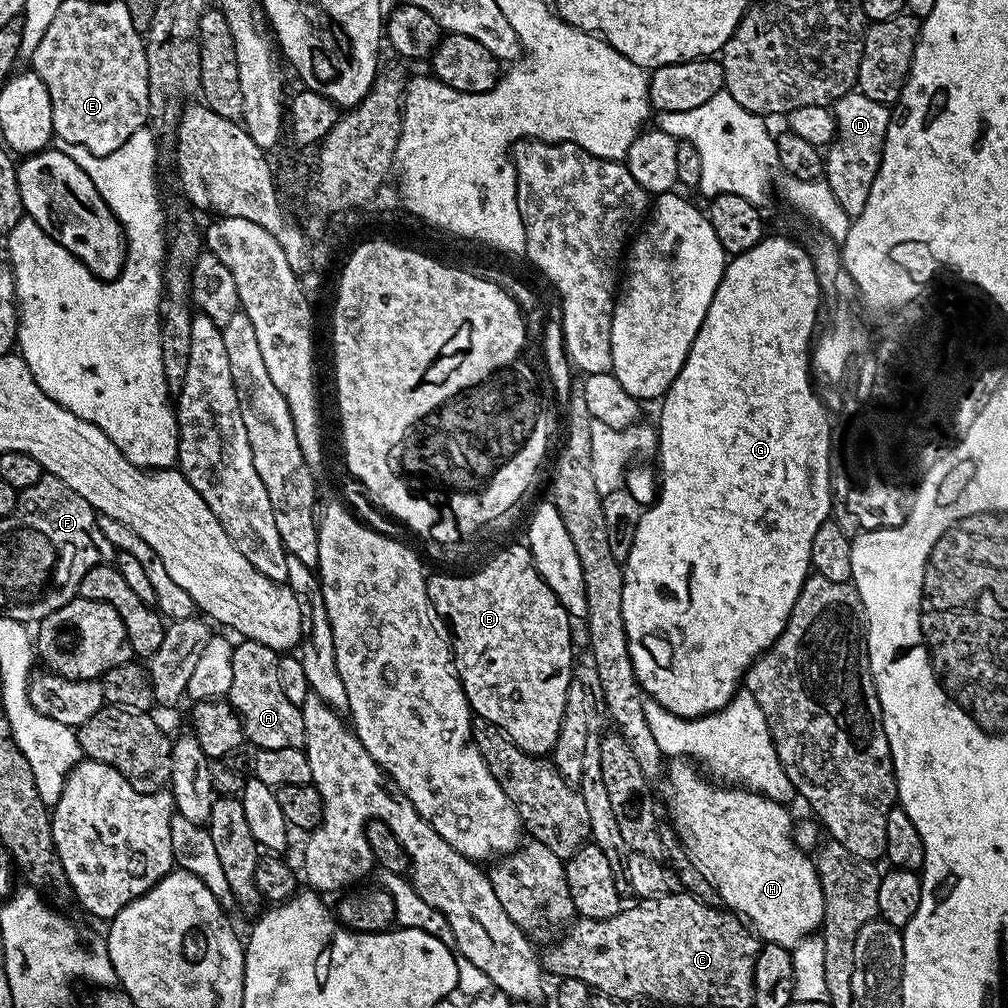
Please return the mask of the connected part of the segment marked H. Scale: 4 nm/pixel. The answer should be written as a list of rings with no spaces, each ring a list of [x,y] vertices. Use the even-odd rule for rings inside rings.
[[[684,758],[673,759],[667,765],[668,812],[672,815],[672,827],[686,846],[694,866],[698,866],[698,870],[702,870],[702,874],[706,874],[708,881],[718,890],[725,909],[747,921],[761,941],[789,950],[795,948],[823,925],[824,895],[813,857],[805,849],[796,847],[794,819],[787,812],[789,809],[743,786],[715,788],[707,775],[704,777],[696,773],[696,768],[695,763]]]

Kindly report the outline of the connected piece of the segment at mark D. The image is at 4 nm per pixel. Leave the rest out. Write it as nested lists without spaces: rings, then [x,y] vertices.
[[[853,90],[842,94],[831,109],[836,118],[836,139],[826,148],[826,179],[834,198],[838,198],[838,206],[855,218],[866,210],[866,198],[870,198],[870,186],[874,186],[882,162],[890,108],[887,104],[874,102],[874,98],[866,98],[866,94],[859,90]]]

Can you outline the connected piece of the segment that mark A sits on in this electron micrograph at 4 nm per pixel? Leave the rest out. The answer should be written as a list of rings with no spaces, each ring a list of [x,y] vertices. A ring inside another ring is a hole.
[[[241,639],[233,647],[232,665],[234,679],[226,697],[232,709],[244,722],[247,743],[256,748],[304,748],[303,714],[301,709],[278,686],[278,662],[280,656],[270,646],[262,646],[253,640]]]

